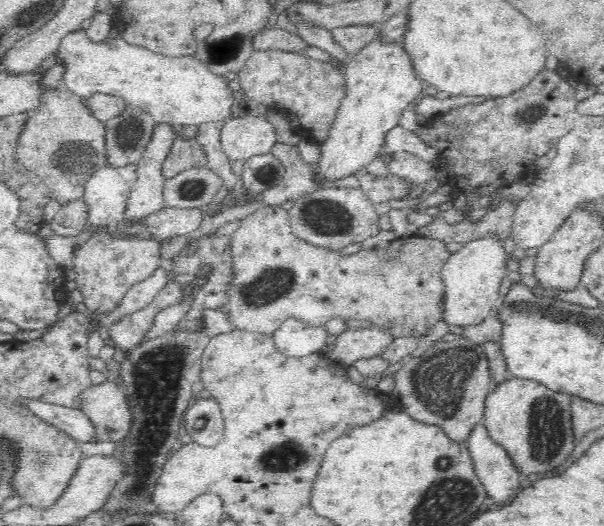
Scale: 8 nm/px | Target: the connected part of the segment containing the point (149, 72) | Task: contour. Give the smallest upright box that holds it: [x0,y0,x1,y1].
[55,27,235,125]

